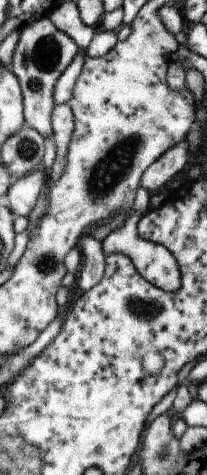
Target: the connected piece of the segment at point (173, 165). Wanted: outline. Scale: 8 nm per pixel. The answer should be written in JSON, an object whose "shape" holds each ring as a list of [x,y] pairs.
{"shape":[[[187,140],[177,142],[159,160],[155,160],[151,166],[145,168],[139,188],[145,188],[151,194],[155,194],[157,188],[169,182],[187,164],[187,156],[189,156],[189,142]]]}

